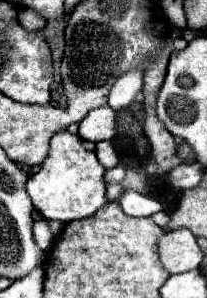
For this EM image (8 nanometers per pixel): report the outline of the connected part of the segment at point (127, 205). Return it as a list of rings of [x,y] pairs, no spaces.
[[[126,189],[120,199],[118,199],[122,211],[130,217],[150,217],[158,211],[162,211],[162,205],[154,199],[154,197],[148,197],[144,193],[138,193],[134,189]]]

